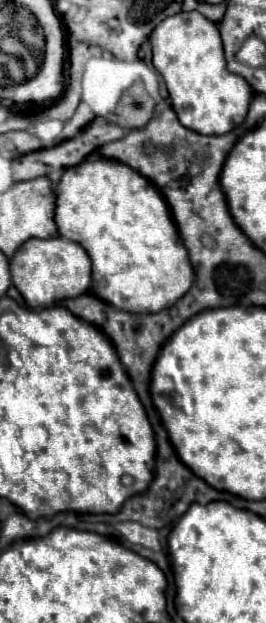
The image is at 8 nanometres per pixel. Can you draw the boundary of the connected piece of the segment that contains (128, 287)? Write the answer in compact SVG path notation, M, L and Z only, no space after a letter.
M85 160L77 168L65 170L57 188L55 222L63 238L79 242L93 262L93 290L101 300L125 312L159 312L179 300L193 284L189 254L183 248L171 212L161 192L139 172L115 160Z

